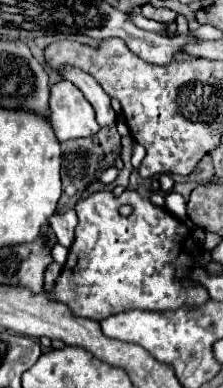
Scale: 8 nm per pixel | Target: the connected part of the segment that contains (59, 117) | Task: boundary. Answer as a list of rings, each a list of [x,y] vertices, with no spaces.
[[[67,79],[51,85],[49,105],[51,105],[49,121],[59,141],[91,137],[99,131],[93,107],[89,105],[81,89],[77,89]]]

